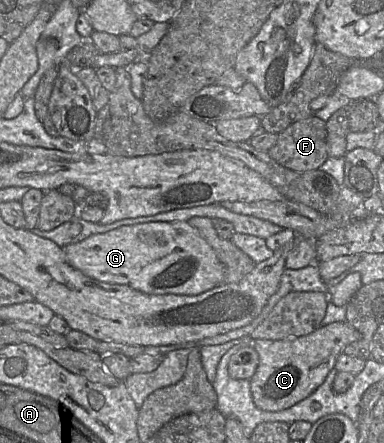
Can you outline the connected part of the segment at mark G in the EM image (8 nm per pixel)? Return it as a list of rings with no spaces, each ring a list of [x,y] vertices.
[[[187,221],[148,222],[121,226],[63,247],[66,262],[101,282],[127,285],[146,294],[197,295],[225,283],[224,266],[213,248]]]

